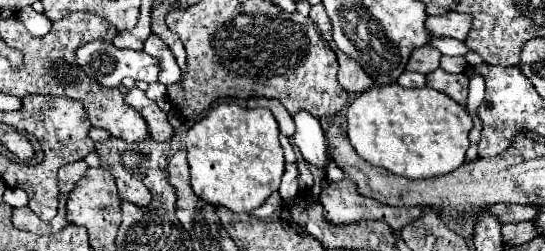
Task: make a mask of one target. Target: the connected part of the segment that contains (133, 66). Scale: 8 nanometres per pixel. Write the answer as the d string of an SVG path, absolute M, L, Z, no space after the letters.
M96 39L96 41L90 41L82 47L78 47L76 51L76 63L82 67L82 71L86 71L86 75L90 75L90 79L102 83L104 87L120 87L122 79L130 77L134 81L146 81L146 83L152 83L152 81L158 81L158 61L150 55L146 55L144 51L134 51L134 49L118 49L114 47L112 43L106 43L102 39Z

